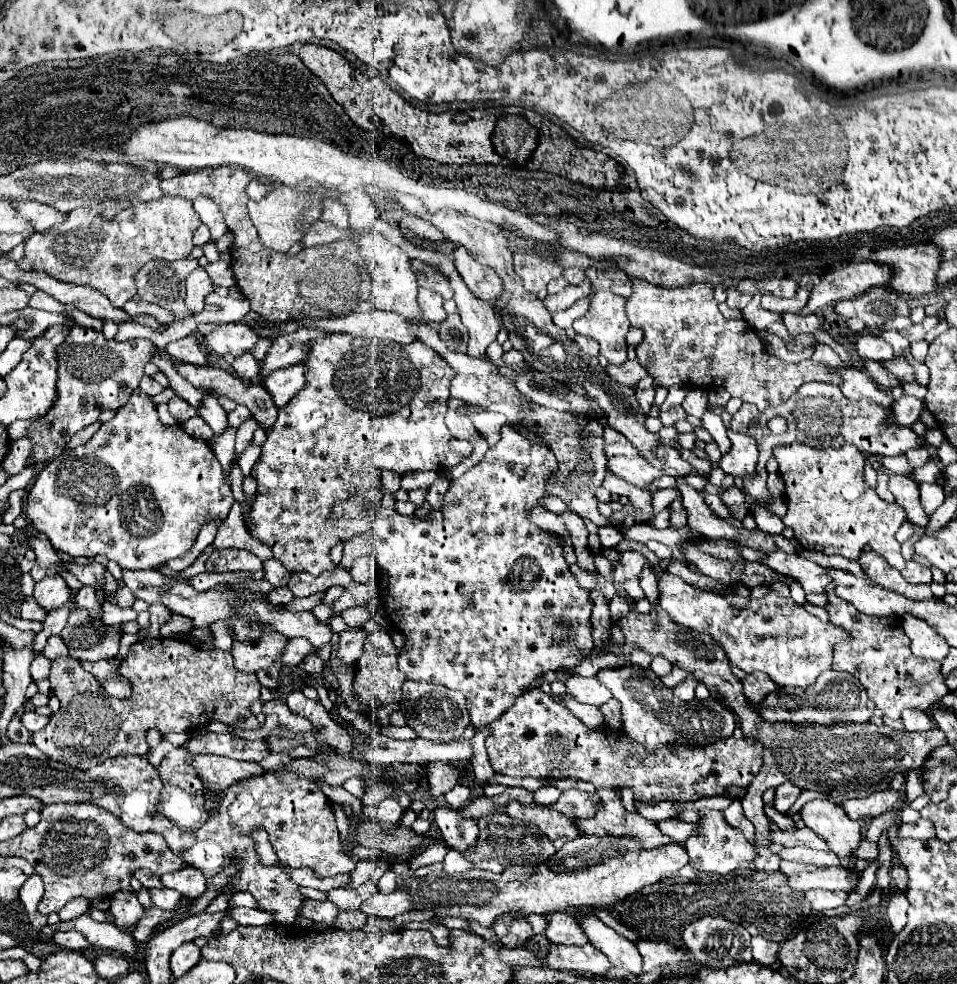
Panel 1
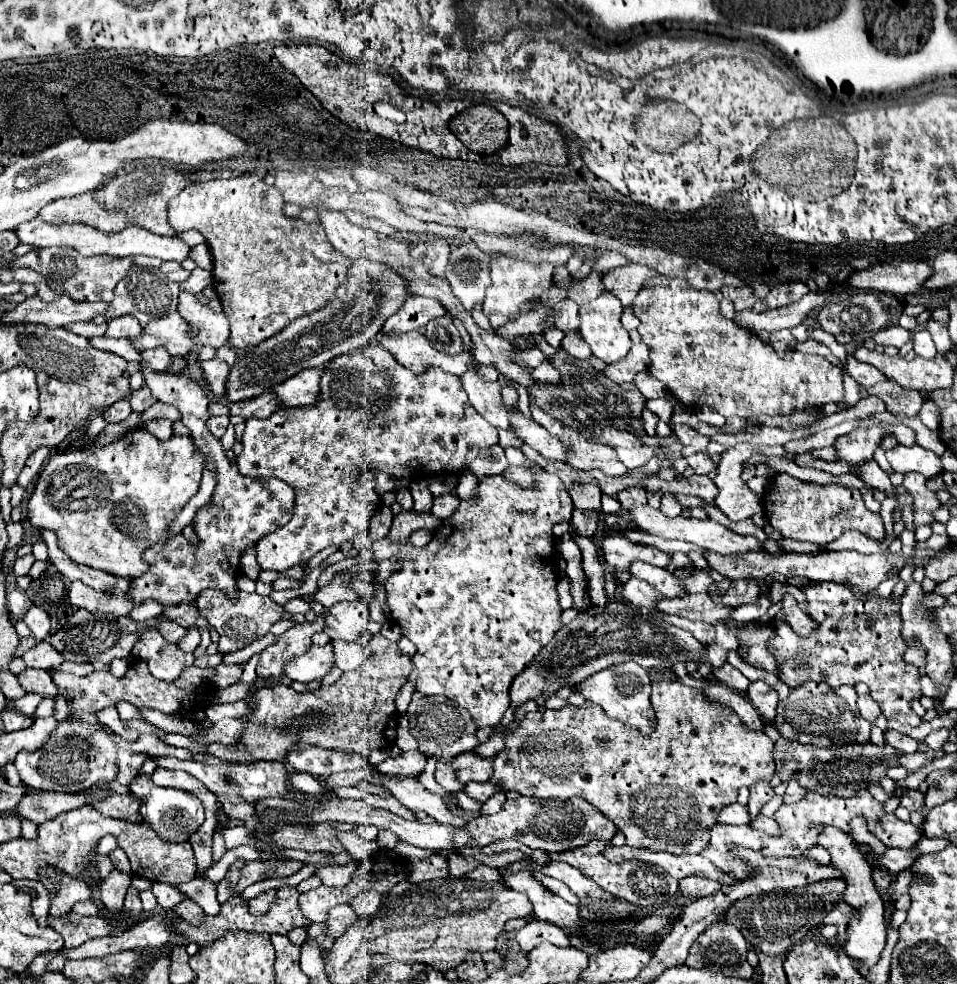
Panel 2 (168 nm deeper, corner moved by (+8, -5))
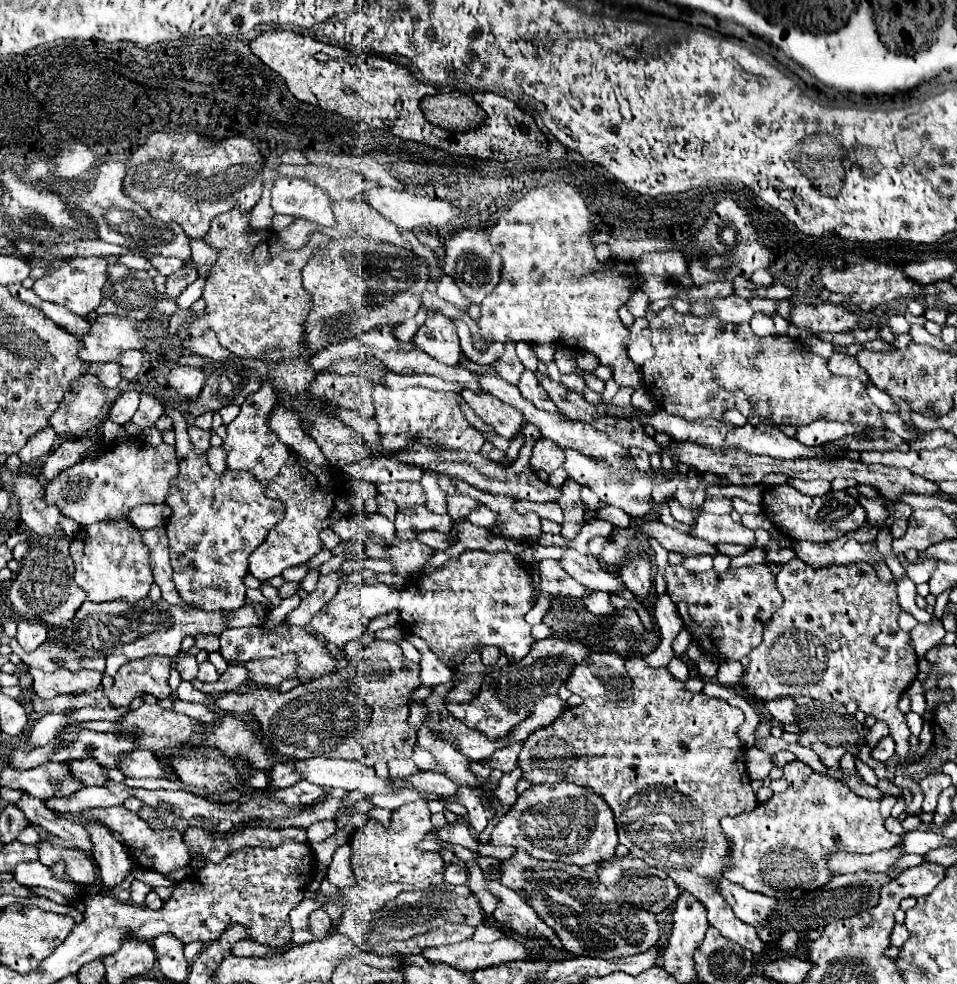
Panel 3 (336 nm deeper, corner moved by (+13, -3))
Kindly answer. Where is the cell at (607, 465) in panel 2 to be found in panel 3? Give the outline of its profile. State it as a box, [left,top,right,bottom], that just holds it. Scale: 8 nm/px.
[516,371,558,413]

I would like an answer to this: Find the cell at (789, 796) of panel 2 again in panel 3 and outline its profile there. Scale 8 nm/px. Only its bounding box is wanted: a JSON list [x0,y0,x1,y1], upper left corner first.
[784,761,810,787]

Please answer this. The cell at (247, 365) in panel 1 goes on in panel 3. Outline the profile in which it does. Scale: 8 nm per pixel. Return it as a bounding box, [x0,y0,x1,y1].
[168,367,206,399]

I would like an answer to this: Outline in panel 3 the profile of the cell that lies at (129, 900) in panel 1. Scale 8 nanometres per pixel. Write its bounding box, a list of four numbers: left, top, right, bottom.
[84,821,132,889]

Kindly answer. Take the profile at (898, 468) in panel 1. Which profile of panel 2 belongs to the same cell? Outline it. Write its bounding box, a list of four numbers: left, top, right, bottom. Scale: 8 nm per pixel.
[833,425,885,465]

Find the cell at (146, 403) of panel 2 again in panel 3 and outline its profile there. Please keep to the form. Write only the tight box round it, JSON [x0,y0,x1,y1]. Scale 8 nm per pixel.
[132,393,164,429]

